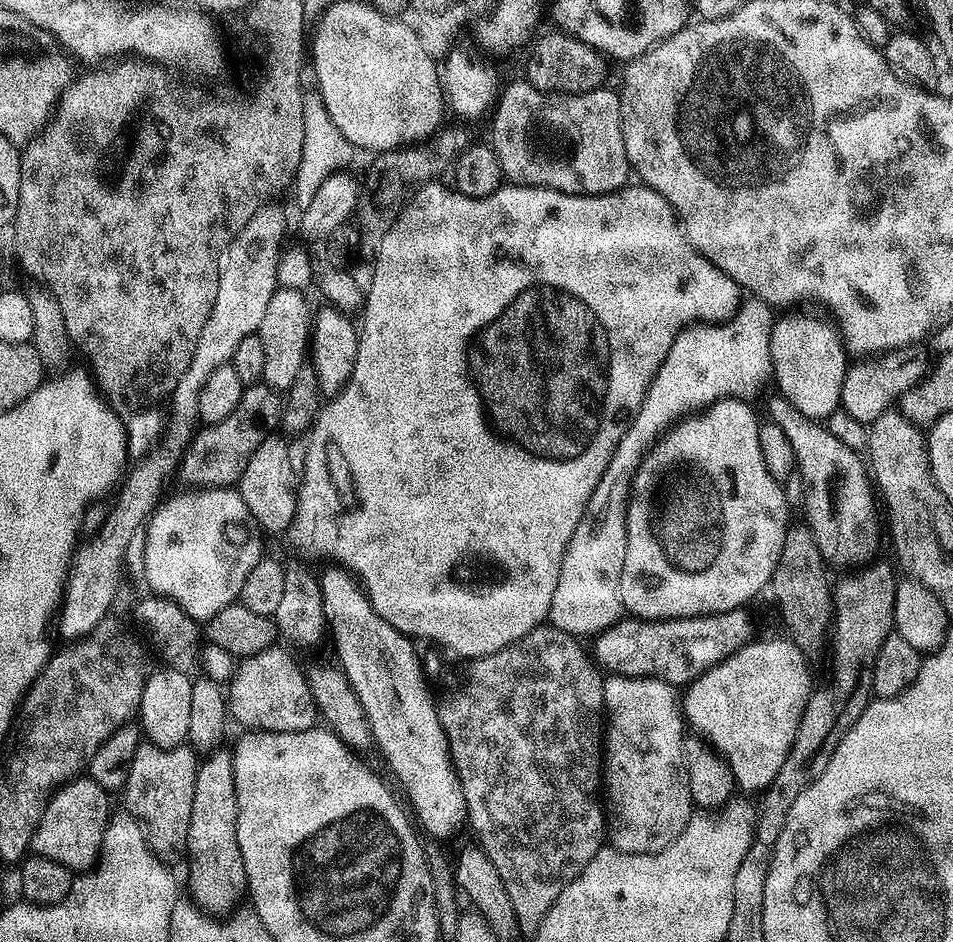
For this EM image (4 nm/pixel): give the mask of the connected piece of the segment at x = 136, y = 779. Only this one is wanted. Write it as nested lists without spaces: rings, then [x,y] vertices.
[[[141,742],[134,754],[134,762],[130,762],[130,774],[122,789],[123,807],[144,827],[144,837],[153,854],[169,866],[175,865],[175,860],[188,851],[197,767],[198,756],[191,747],[159,748]]]

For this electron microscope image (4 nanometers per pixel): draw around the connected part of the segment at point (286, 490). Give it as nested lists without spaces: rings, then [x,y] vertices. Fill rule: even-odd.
[[[271,436],[264,440],[255,451],[254,457],[247,463],[246,470],[238,485],[243,504],[252,516],[253,523],[274,534],[285,533],[292,524],[296,513],[296,494],[298,491],[298,474],[294,472],[292,458],[285,444]]]

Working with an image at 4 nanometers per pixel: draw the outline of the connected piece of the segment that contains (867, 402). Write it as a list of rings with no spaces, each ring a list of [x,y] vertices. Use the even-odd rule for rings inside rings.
[[[923,343],[908,344],[905,348],[896,348],[875,358],[856,362],[844,373],[840,408],[852,420],[861,426],[875,422],[882,413],[889,411],[905,392],[920,383],[930,371],[930,359]]]

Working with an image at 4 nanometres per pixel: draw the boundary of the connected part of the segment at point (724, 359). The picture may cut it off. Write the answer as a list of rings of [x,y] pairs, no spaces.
[[[748,298],[736,309],[736,315],[731,320],[713,323],[716,332],[712,332],[712,340],[696,340],[696,332],[691,332],[689,328],[684,328],[678,334],[678,338],[674,338],[674,346],[670,346],[670,354],[666,354],[662,366],[658,366],[658,374],[654,374],[646,390],[646,398],[642,398],[642,406],[638,406],[635,418],[622,434],[598,486],[594,486],[594,494],[590,494],[584,516],[570,538],[566,554],[562,558],[558,586],[554,586],[554,602],[548,611],[551,627],[577,638],[585,638],[584,636],[592,638],[621,619],[620,579],[622,578],[622,562],[626,562],[628,497],[632,494],[632,479],[636,476],[638,466],[644,461],[644,455],[656,445],[657,440],[669,428],[699,413],[709,404],[729,398],[745,402],[755,401],[755,396],[767,384],[770,384],[774,376],[772,371],[773,323],[772,305],[764,300]]]

